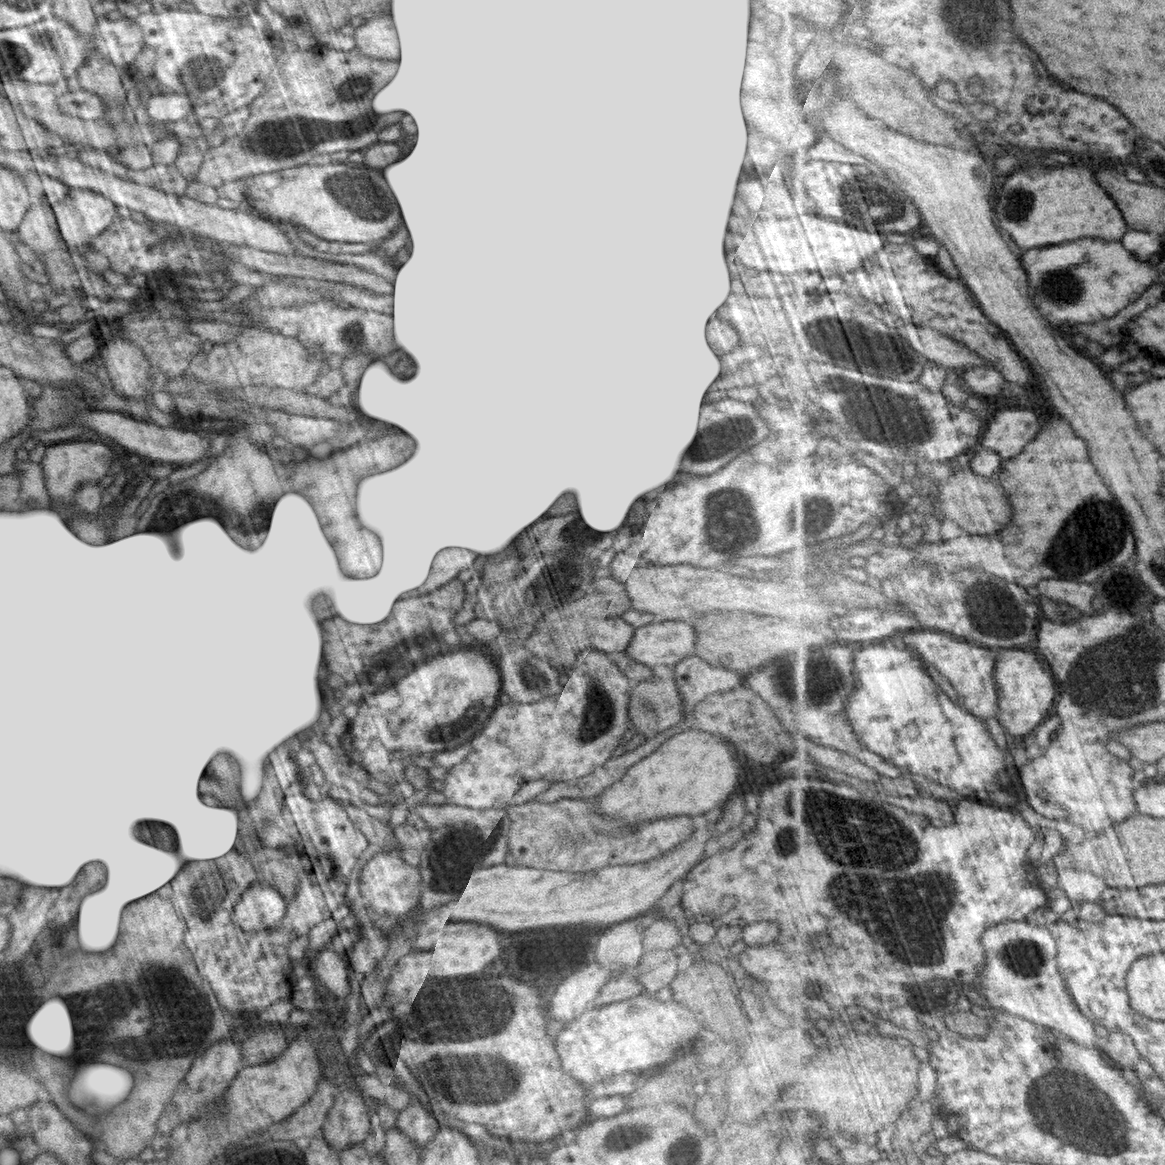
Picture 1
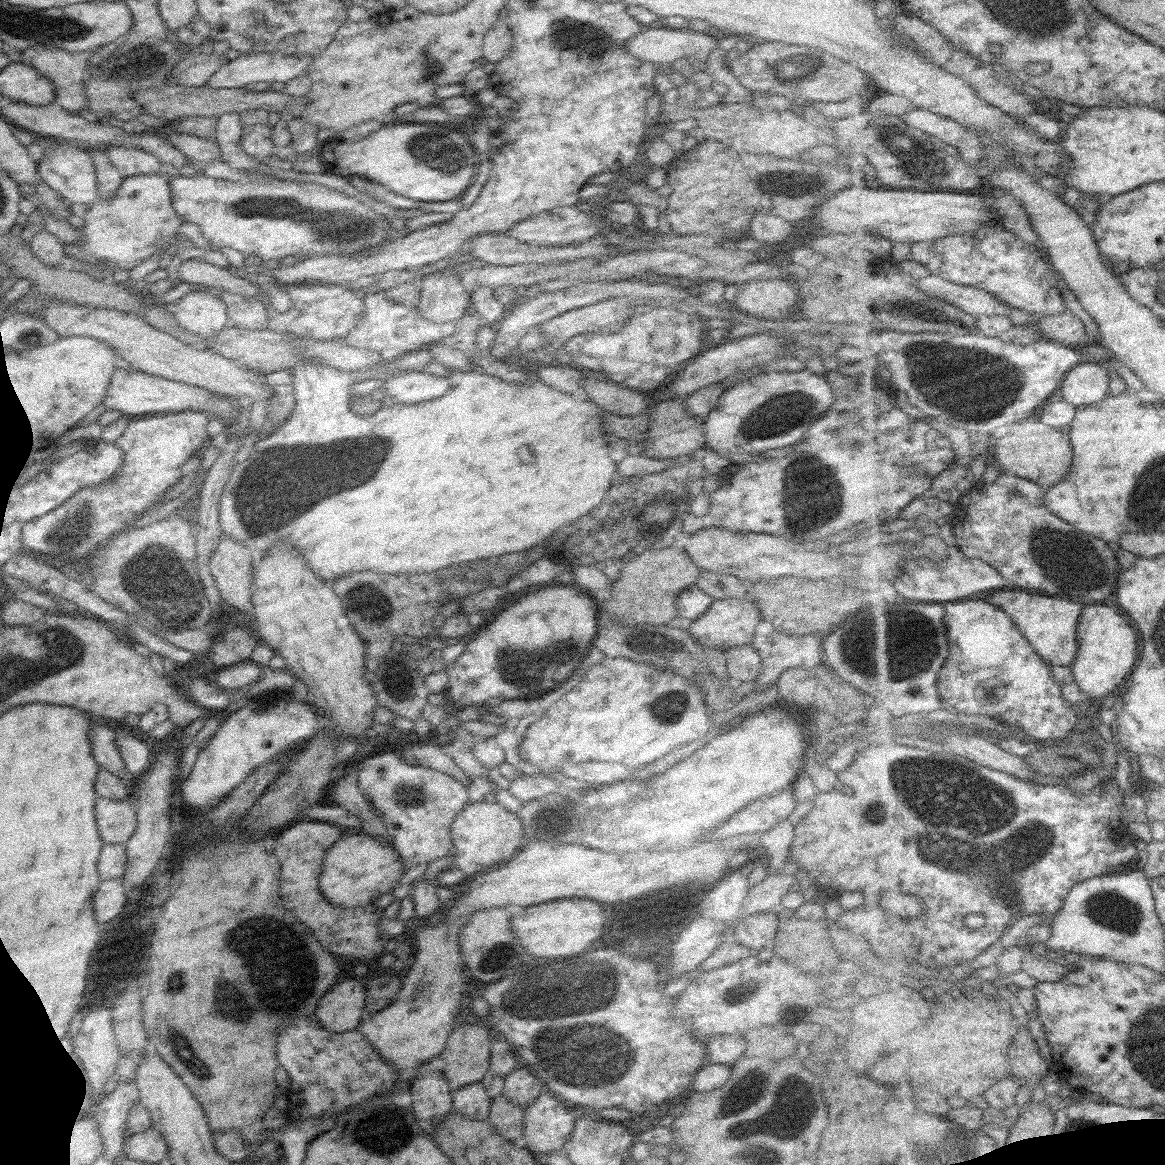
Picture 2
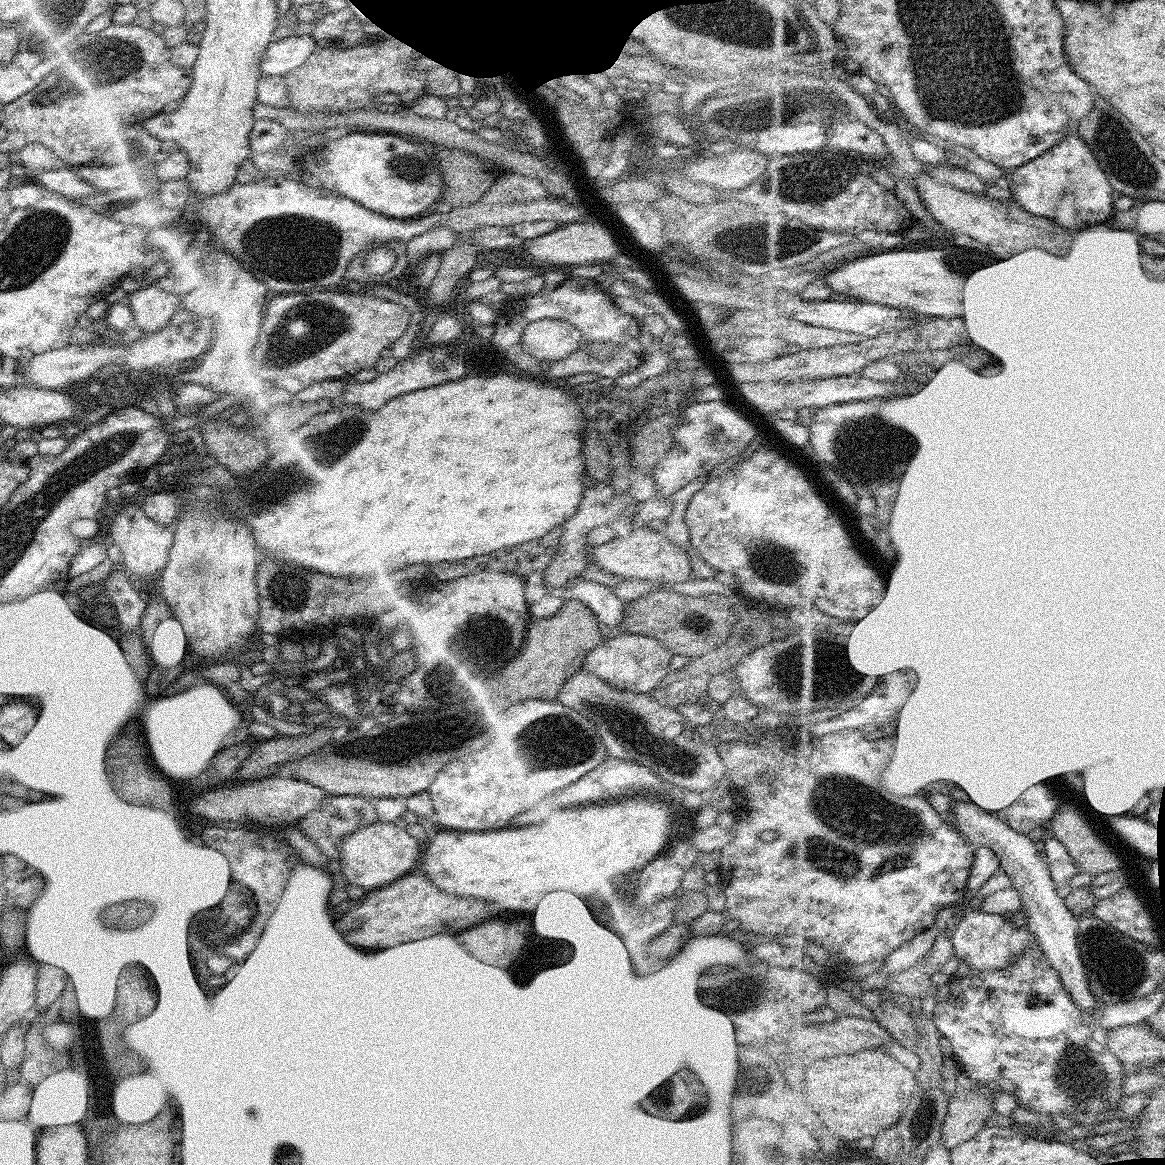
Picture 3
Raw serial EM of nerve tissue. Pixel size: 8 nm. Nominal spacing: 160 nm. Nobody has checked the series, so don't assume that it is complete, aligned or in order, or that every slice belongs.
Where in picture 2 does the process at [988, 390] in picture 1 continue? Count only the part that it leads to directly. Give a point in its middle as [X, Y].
[1066, 328]

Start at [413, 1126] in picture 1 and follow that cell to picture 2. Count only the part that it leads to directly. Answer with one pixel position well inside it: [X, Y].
[521, 1088]

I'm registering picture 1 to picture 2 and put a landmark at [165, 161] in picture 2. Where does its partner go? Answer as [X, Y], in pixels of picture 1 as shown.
[96, 192]

